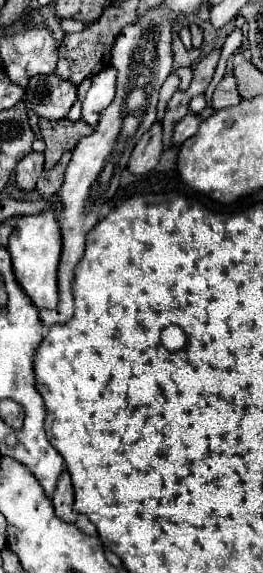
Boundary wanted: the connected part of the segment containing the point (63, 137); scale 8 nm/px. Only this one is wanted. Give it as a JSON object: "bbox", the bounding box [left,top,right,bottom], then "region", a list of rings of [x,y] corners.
{"bbox":[41,120,95,170],"region":[[[41,120],[41,134],[43,134],[43,140],[47,144],[47,148],[45,148],[45,170],[53,168],[67,150],[73,150],[77,146],[77,142],[83,136],[93,134],[93,130],[95,128],[83,120],[79,120],[79,122]]]}

